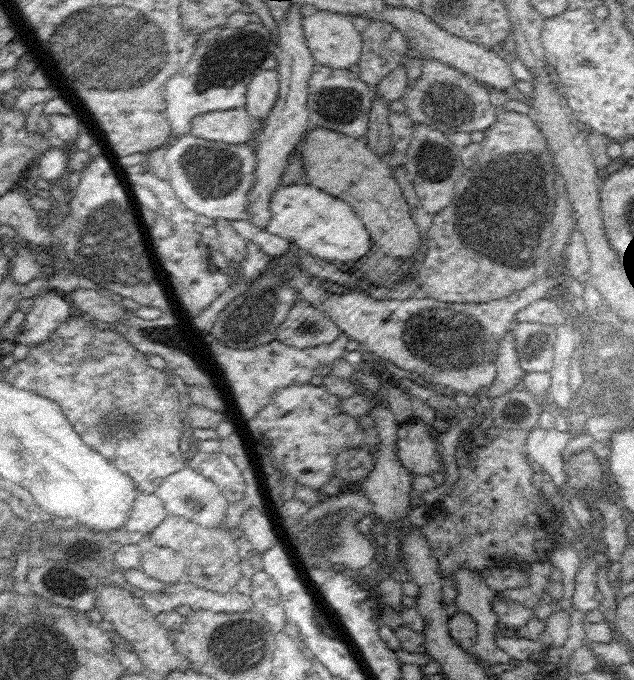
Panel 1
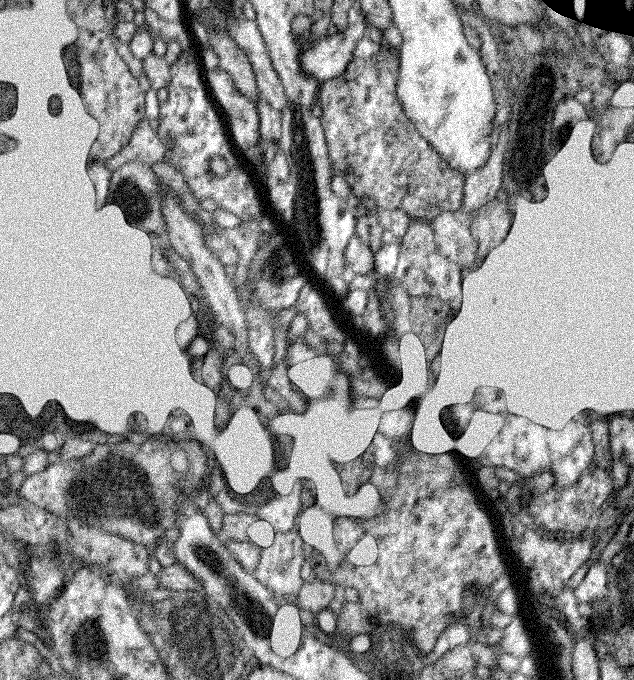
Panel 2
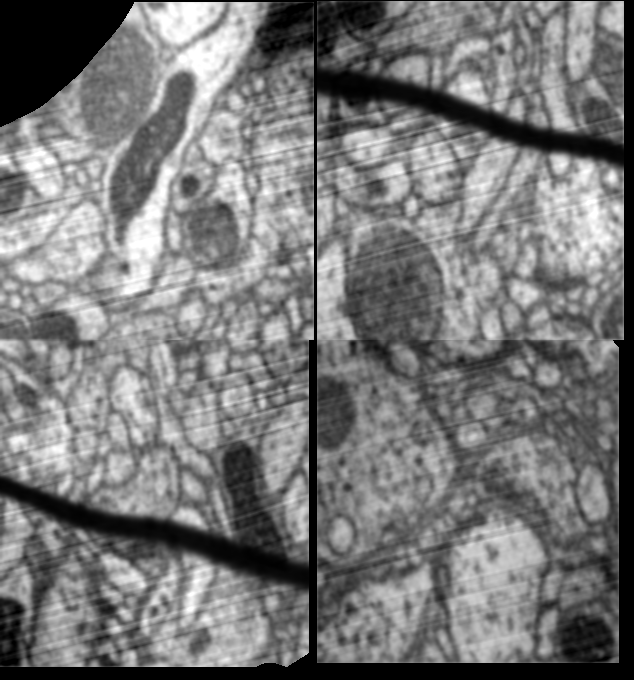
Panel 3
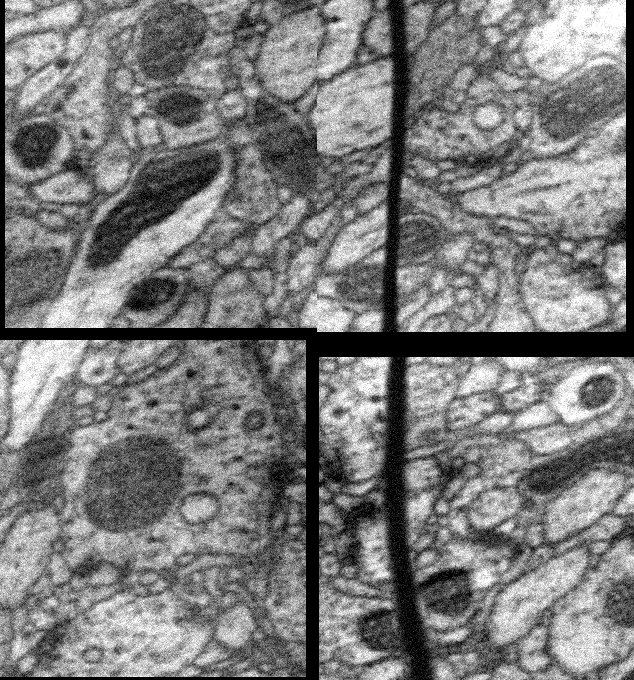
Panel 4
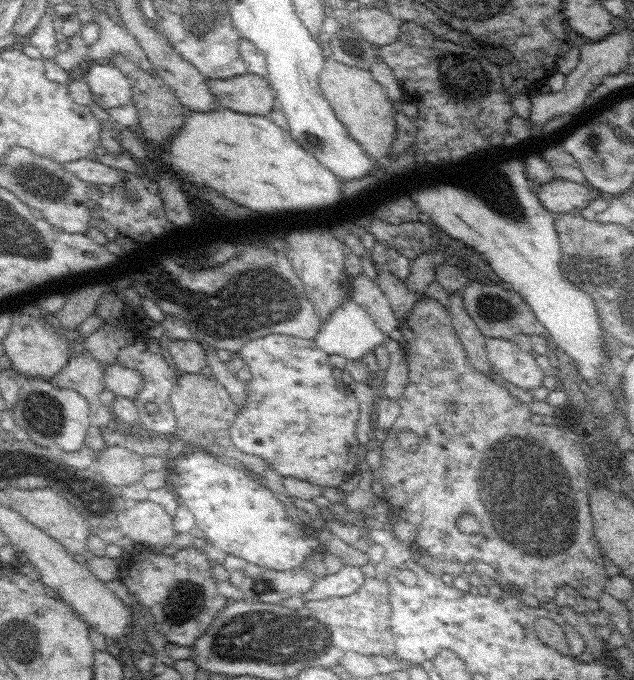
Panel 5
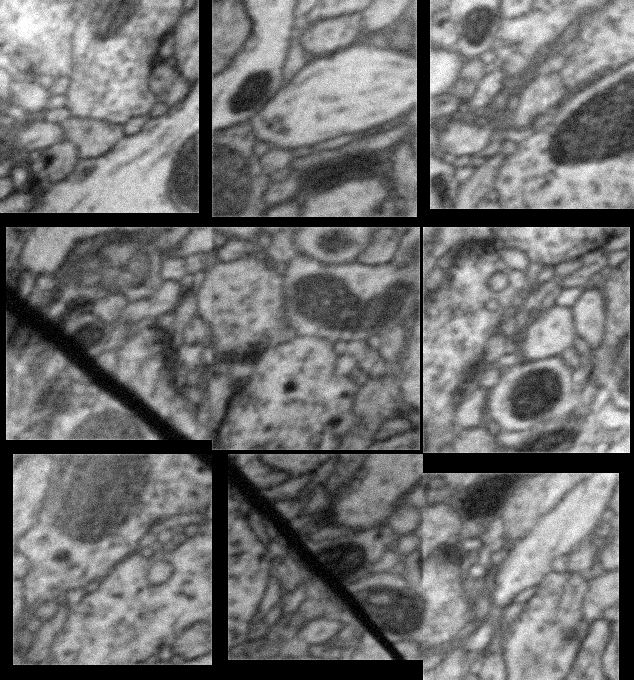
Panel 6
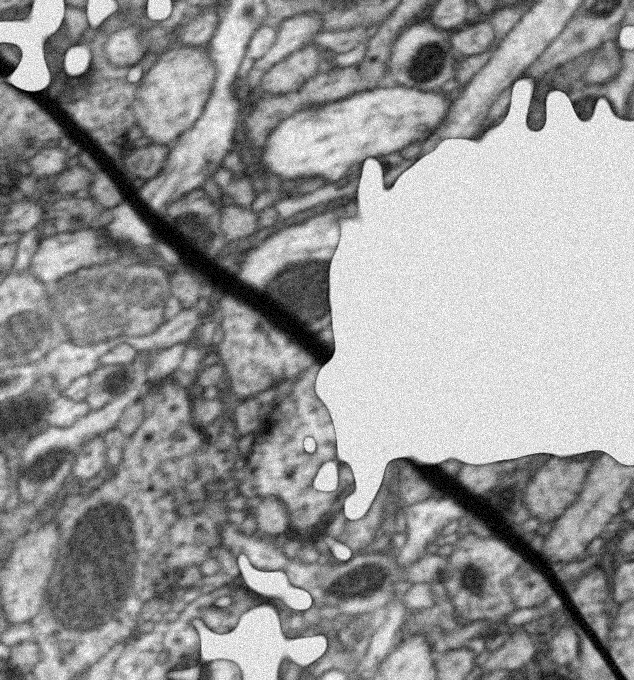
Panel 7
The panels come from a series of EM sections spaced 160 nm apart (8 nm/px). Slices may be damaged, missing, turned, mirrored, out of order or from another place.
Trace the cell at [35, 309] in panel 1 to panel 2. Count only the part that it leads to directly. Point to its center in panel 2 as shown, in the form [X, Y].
[328, 59]

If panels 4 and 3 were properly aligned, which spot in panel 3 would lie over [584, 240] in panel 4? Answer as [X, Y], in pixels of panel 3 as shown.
[107, 560]

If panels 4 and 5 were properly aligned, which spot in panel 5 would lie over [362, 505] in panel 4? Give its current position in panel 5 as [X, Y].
[325, 505]

